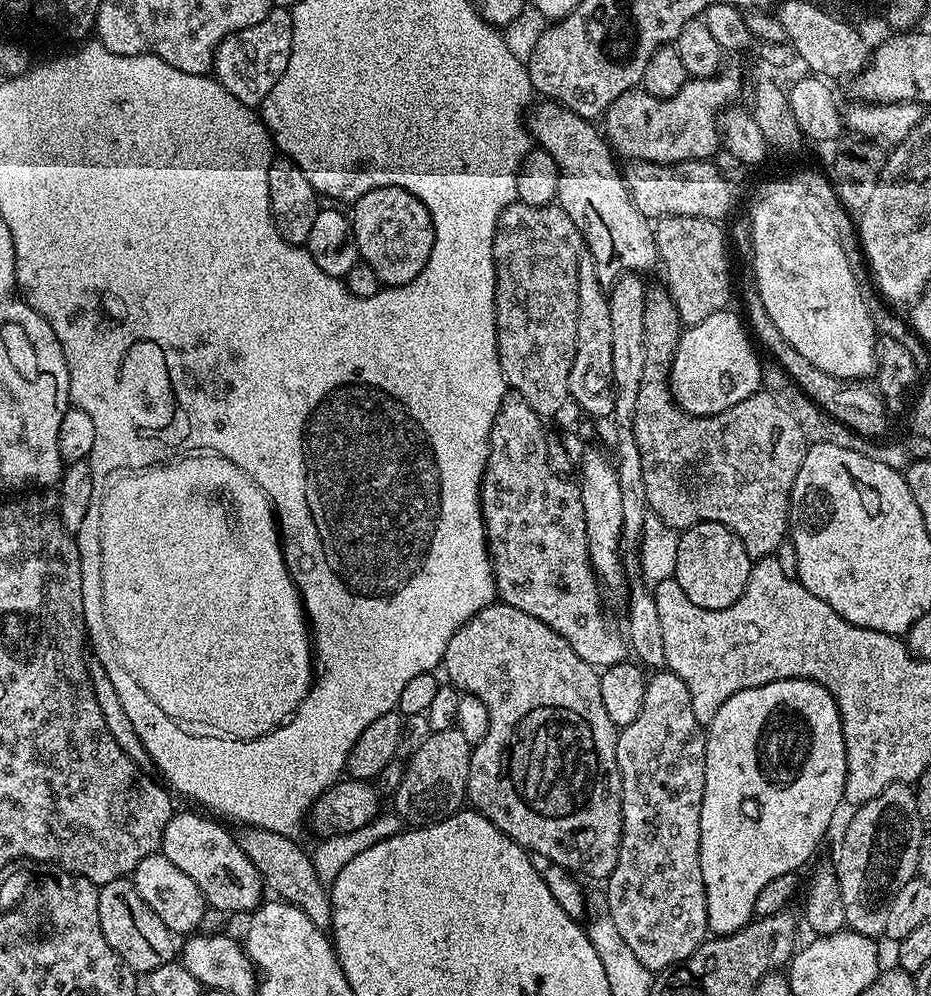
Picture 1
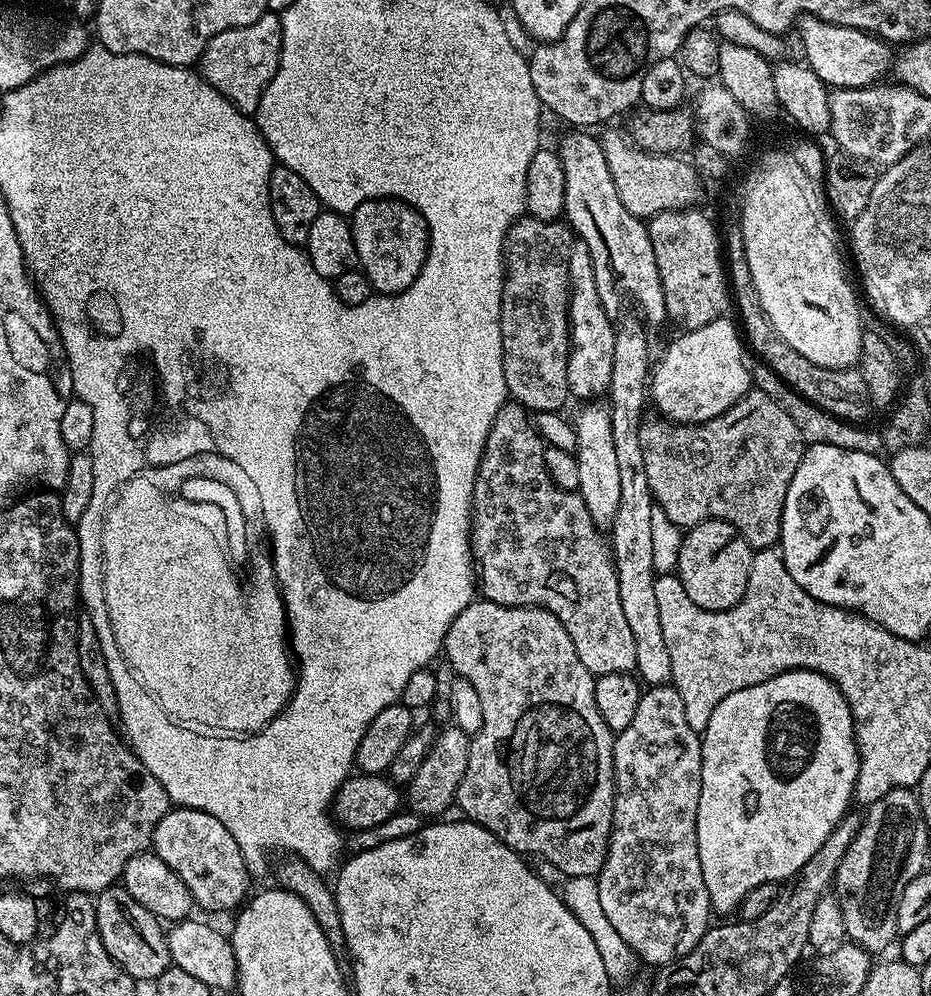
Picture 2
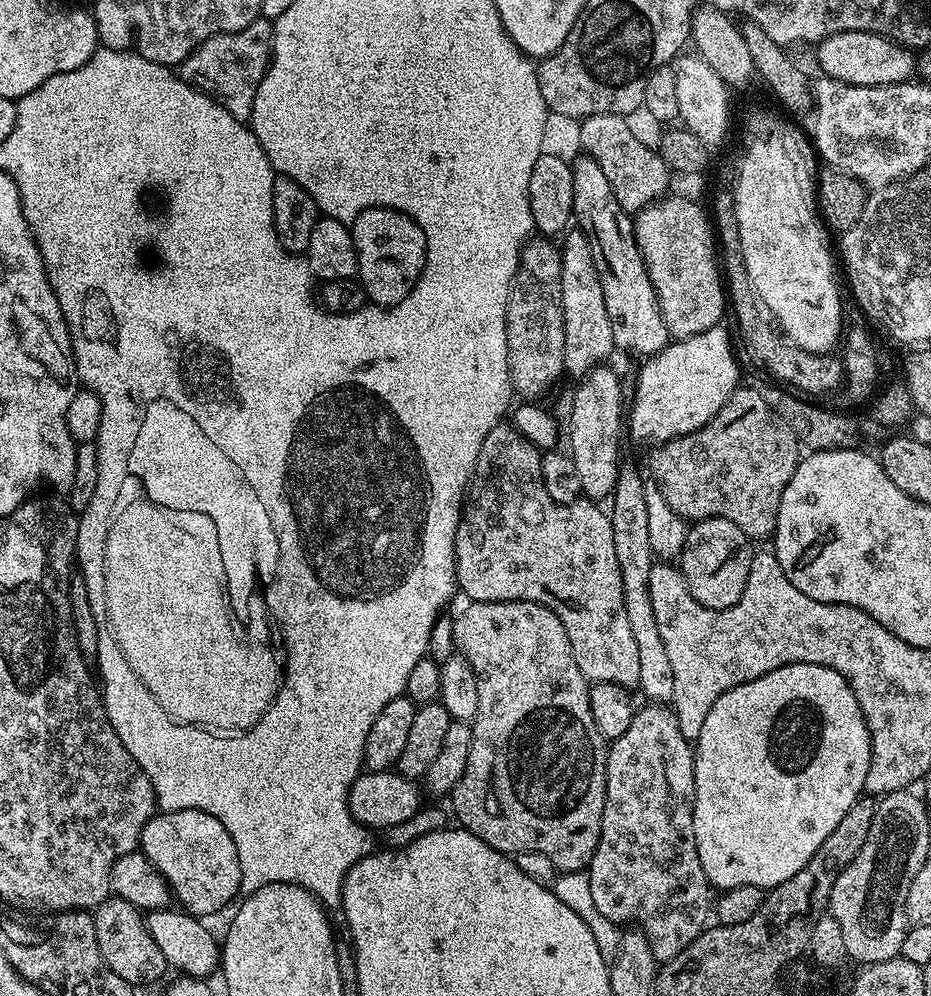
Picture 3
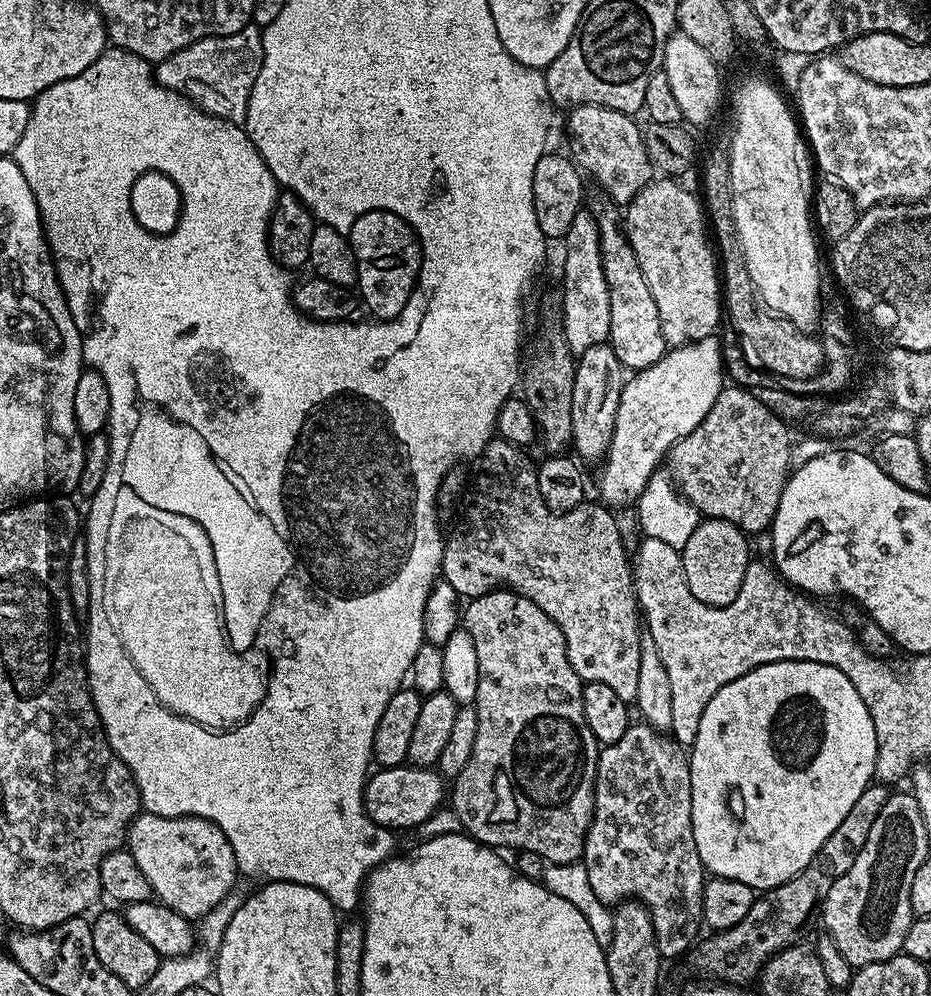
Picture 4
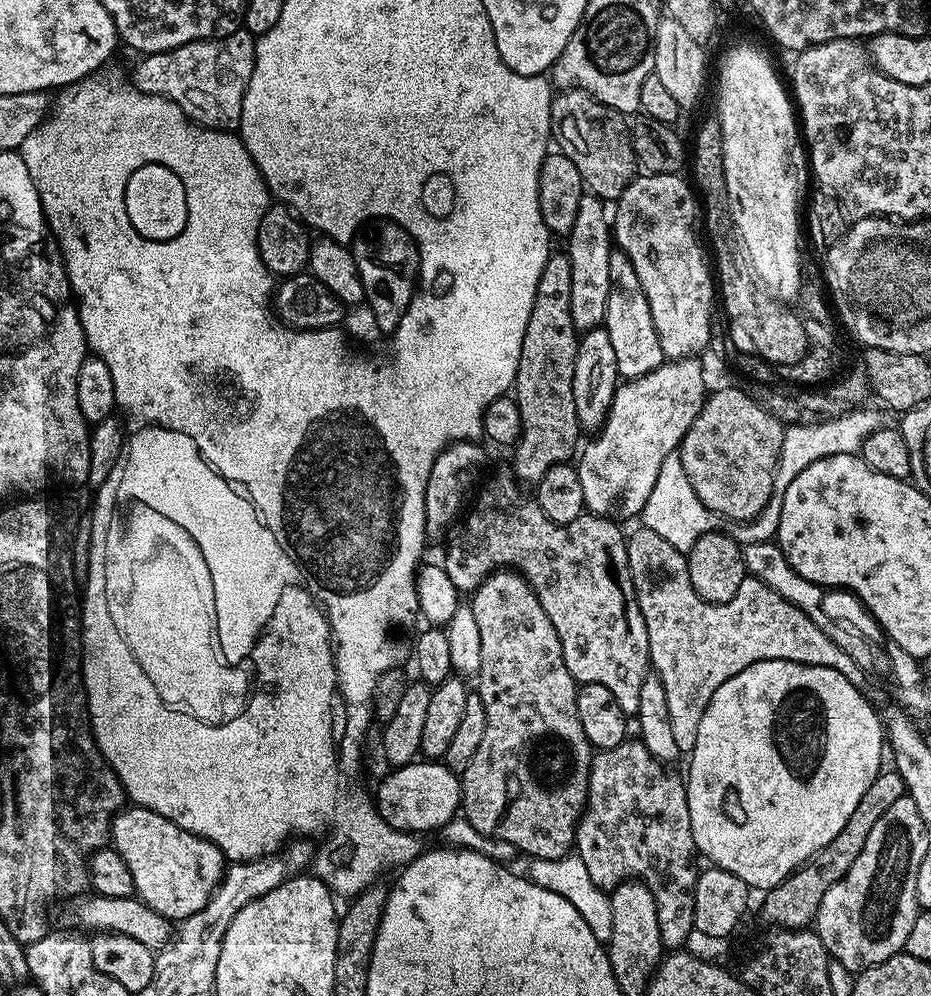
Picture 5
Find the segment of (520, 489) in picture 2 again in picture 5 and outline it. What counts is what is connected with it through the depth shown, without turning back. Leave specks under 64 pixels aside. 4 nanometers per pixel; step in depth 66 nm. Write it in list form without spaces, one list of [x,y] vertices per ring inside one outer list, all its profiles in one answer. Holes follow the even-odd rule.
[[[504,480],[482,489],[478,496],[479,492],[471,505],[472,513],[463,517],[464,525],[447,537],[448,545],[444,548],[442,567],[458,592],[475,592],[476,587],[494,572],[504,569],[519,572],[534,590],[538,602],[542,602],[542,610],[546,610],[546,618],[554,622],[554,630],[558,630],[566,670],[570,670],[580,684],[606,686],[606,690],[618,698],[624,715],[635,717],[642,682],[650,675],[650,661],[646,622],[642,610],[638,610],[634,582],[630,578],[626,532],[620,529],[623,527],[615,520],[591,514],[574,518],[569,524],[555,524],[542,514],[542,506],[538,506],[531,495],[520,496],[519,490],[511,488]],[[508,499],[517,500],[508,508]]]

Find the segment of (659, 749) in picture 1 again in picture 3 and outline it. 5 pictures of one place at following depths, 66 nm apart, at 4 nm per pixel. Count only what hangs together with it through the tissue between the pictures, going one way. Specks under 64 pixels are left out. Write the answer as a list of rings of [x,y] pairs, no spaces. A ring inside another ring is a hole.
[[[648,702],[637,711],[636,717],[630,722],[630,727],[626,729],[626,734],[622,738],[611,741],[607,749],[608,761],[606,762],[606,802],[602,810],[602,834],[598,838],[598,846],[594,850],[594,858],[587,866],[587,874],[590,878],[590,890],[594,897],[594,903],[610,922],[618,926],[635,926],[643,932],[645,938],[650,942],[650,950],[654,950],[657,961],[673,960],[694,938],[698,938],[700,933],[710,924],[710,909],[713,907],[713,897],[708,897],[710,885],[706,874],[702,870],[702,862],[698,858],[696,849],[696,839],[694,838],[694,766],[696,758],[693,745],[678,730],[678,718],[671,707],[665,706],[660,702]]]

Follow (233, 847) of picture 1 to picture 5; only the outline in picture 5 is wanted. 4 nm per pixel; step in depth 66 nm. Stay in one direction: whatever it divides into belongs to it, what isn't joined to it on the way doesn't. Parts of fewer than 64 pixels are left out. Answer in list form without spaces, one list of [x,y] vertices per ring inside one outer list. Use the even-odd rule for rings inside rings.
[[[128,806],[117,812],[112,819],[110,844],[126,862],[138,899],[170,922],[198,914],[224,876],[226,861],[218,846],[190,834],[190,830],[182,830],[182,826],[162,818],[162,814],[154,814],[154,810]]]

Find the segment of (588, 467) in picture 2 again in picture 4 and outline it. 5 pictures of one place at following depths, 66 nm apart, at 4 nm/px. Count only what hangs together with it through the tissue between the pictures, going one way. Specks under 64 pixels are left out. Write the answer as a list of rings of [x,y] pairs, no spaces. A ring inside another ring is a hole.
[[[605,342],[590,346],[576,361],[574,374],[574,403],[570,406],[570,422],[572,423],[571,447],[576,448],[575,455],[585,461],[599,461],[608,452],[610,438],[614,438],[614,418],[618,414],[618,402],[622,398],[622,390],[626,379],[626,369],[618,362],[618,354],[614,354],[611,343]]]

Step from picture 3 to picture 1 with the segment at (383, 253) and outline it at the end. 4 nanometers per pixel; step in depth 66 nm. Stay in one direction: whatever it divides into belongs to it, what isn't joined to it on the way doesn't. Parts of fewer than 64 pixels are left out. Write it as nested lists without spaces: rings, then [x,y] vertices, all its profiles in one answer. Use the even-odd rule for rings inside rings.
[[[386,186],[362,194],[362,198],[351,201],[350,208],[352,233],[361,261],[378,274],[381,285],[408,284],[418,278],[436,241],[432,219],[422,201],[398,186]]]

